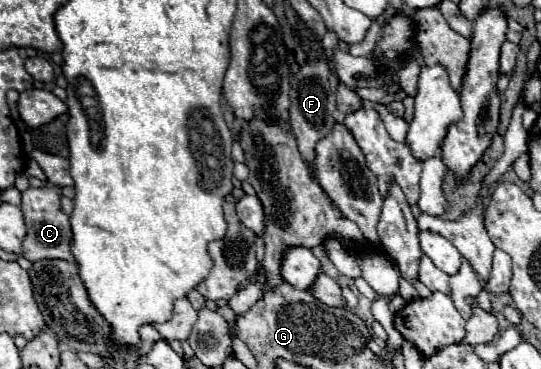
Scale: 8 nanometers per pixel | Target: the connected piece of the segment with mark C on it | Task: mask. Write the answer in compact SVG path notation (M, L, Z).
M29 187L27 191L21 193L21 211L25 217L27 225L27 235L23 239L23 251L21 255L29 261L39 261L39 259L67 259L75 263L75 257L71 253L71 243L73 243L73 233L71 233L71 223L69 215L63 213L59 205L59 193L53 187L41 187L33 189Z

